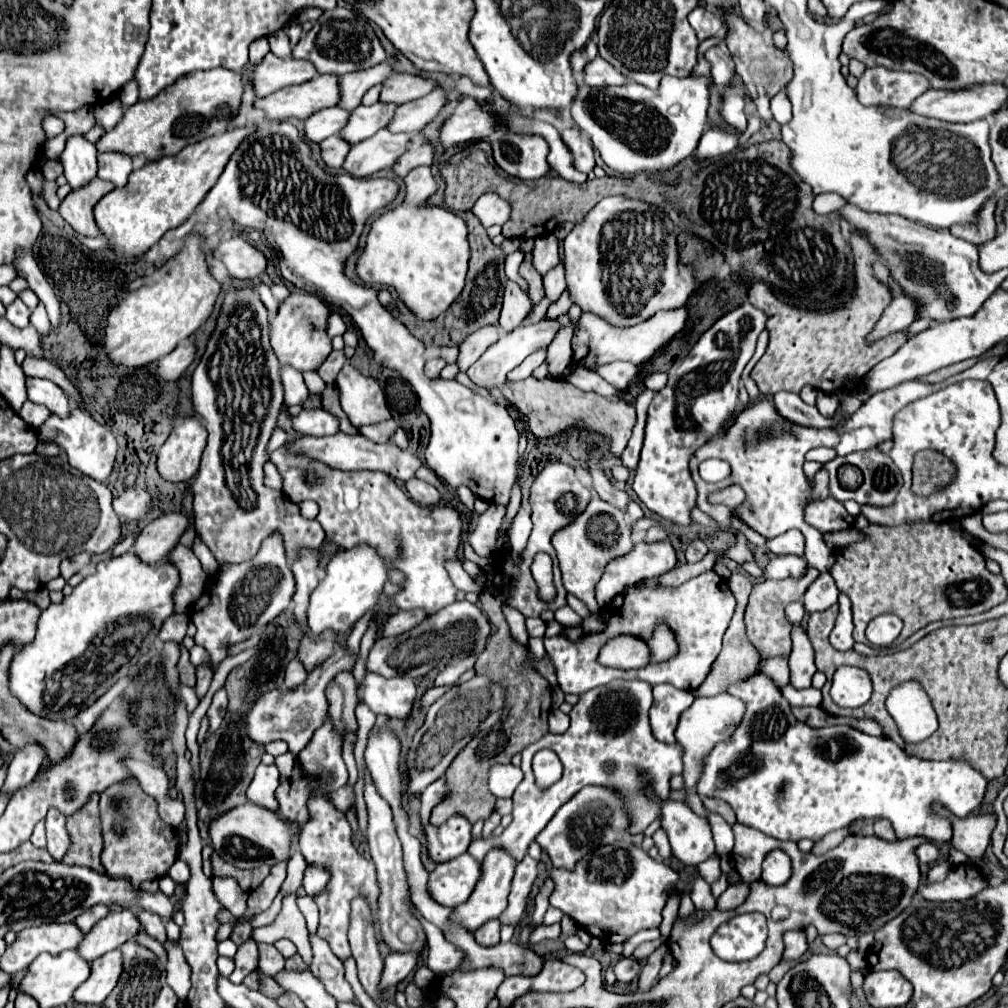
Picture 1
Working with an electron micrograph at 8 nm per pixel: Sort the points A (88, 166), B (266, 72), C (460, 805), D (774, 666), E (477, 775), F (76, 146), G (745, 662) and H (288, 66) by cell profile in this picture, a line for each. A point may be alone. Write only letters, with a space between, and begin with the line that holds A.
A F
B H
C E
D
G

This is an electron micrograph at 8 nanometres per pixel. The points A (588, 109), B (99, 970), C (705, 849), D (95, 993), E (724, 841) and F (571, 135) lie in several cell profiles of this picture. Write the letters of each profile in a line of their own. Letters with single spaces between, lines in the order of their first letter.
A
B D
C
E
F

